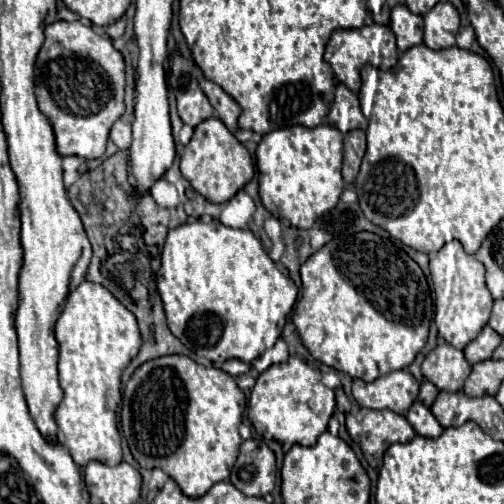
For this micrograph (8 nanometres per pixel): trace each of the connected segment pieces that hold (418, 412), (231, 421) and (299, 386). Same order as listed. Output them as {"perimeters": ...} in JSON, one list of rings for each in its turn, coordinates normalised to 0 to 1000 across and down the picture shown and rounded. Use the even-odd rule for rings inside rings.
{"perimeters":[[[[819,798],[819,806],[804,821],[804,829],[815,837],[823,857],[835,861],[835,865],[863,869],[863,865],[871,865],[879,857],[879,845],[863,833],[855,813],[847,806],[839,806],[835,798]]],[[[343,702],[319,706],[280,722],[256,750],[244,774],[240,802],[240,849],[264,909],[284,929],[319,929],[331,937],[379,988],[403,984],[423,960],[454,948],[454,937],[474,901],[474,841],[486,815],[490,792],[470,766],[466,750],[427,726],[399,726],[375,706]]],[[[573,706],[569,718],[534,726],[506,758],[494,790],[494,833],[510,861],[526,873],[550,873],[558,881],[621,885],[649,853],[649,837],[665,813],[665,782],[637,762],[637,742],[613,730],[597,710]]]]}

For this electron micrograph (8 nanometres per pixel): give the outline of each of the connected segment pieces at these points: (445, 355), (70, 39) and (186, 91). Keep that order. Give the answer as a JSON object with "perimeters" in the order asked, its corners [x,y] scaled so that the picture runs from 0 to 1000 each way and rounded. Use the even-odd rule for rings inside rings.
{"perimeters":[[[[883,679],[843,706],[835,734],[839,746],[855,754],[871,774],[907,778],[919,770],[923,750],[935,742],[935,722],[927,722],[911,690]]],[[[117,40],[89,56],[89,83],[69,127],[69,187],[77,218],[93,226],[105,246],[117,306],[125,310],[145,306],[169,317],[200,313],[208,306],[208,286],[216,278],[220,250],[248,222],[244,183],[248,183],[248,119],[244,107],[224,95],[216,75],[196,71],[181,52],[169,52],[157,40],[149,44]]],[[[343,107],[331,163],[351,194],[351,218],[359,238],[383,254],[407,234],[423,230],[423,210],[395,175],[399,155],[403,147],[379,115],[371,115],[367,107]]]]}

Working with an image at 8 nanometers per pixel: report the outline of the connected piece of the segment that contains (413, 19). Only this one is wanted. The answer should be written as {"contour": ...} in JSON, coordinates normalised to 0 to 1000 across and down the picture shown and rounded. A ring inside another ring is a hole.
{"contour":[[[788,8],[776,20],[776,56],[788,71],[788,95],[796,103],[839,83],[839,32],[812,24],[800,8]]]}

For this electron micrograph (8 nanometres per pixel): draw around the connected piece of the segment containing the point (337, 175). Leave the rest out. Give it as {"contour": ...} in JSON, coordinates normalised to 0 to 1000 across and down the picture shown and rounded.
{"contour":[[[653,246],[625,254],[577,250],[554,254],[522,270],[510,290],[514,337],[514,389],[522,409],[550,433],[573,437],[585,452],[617,452],[621,440],[665,413],[681,381],[677,317],[681,317],[681,266]]]}

